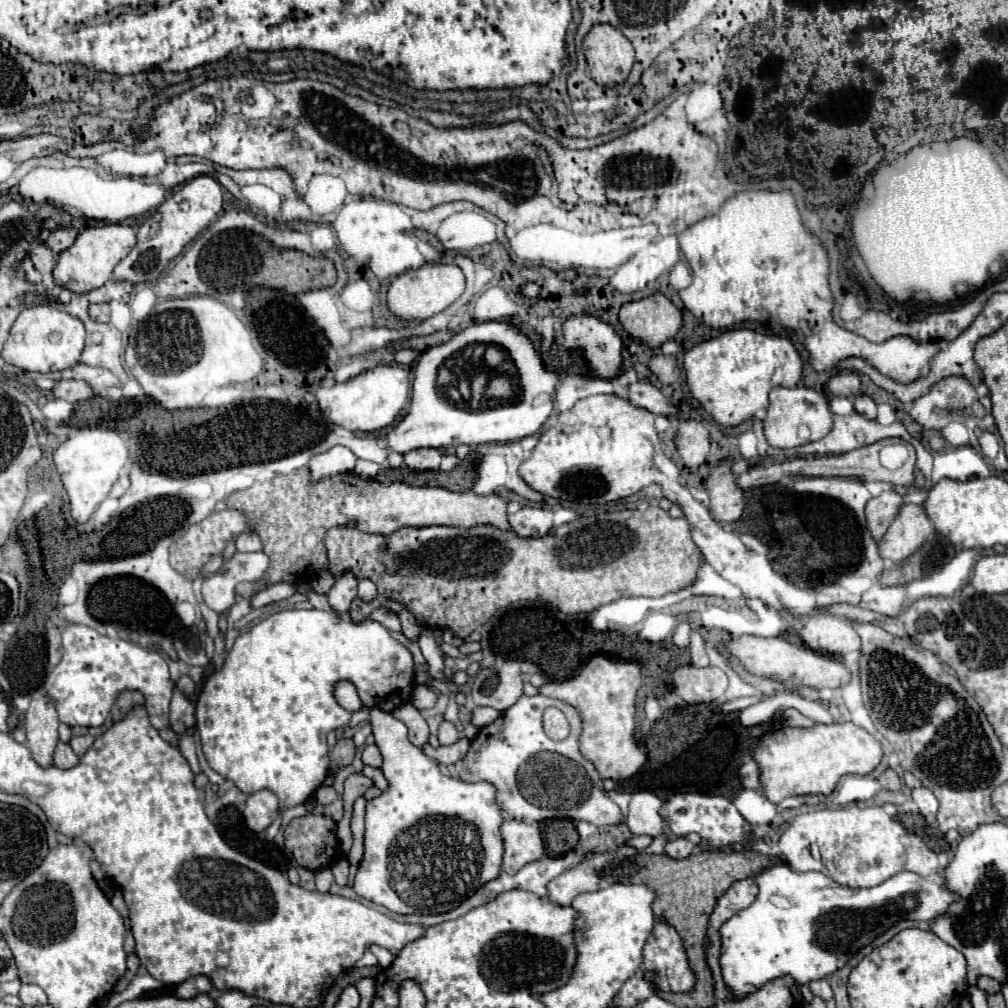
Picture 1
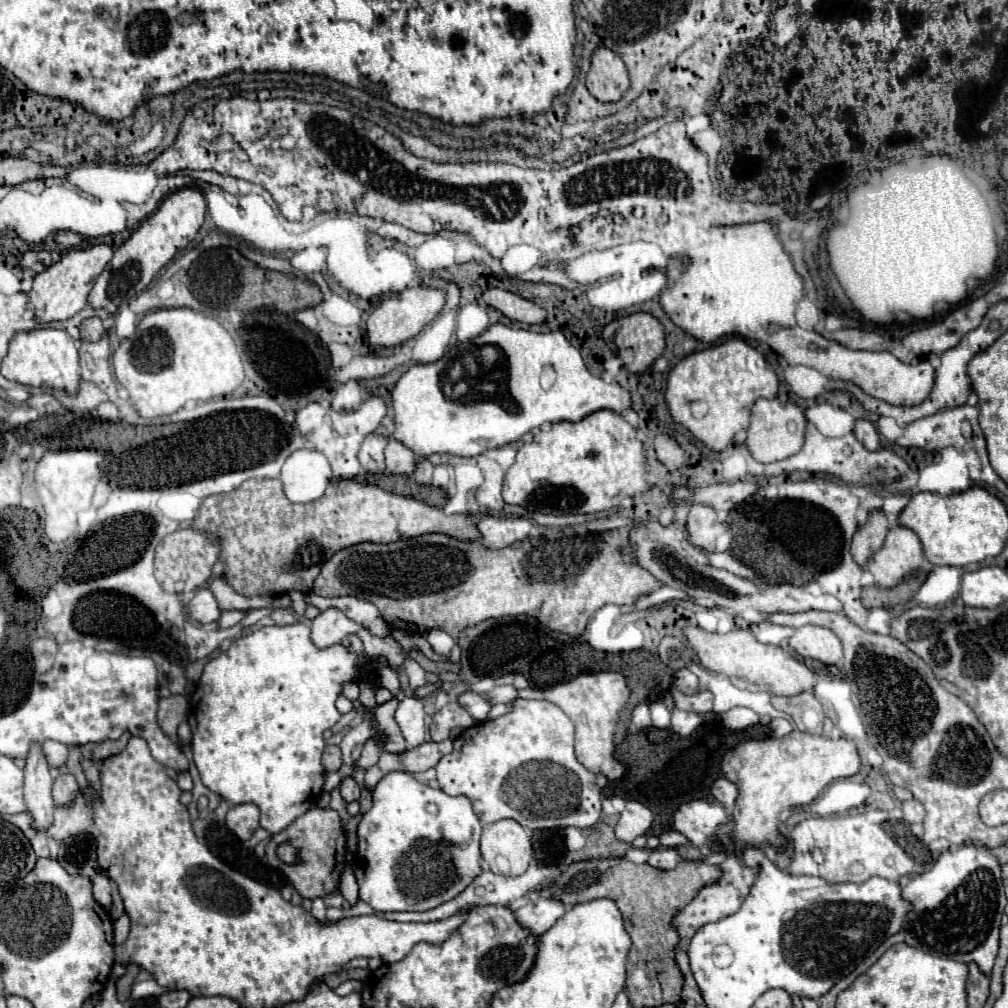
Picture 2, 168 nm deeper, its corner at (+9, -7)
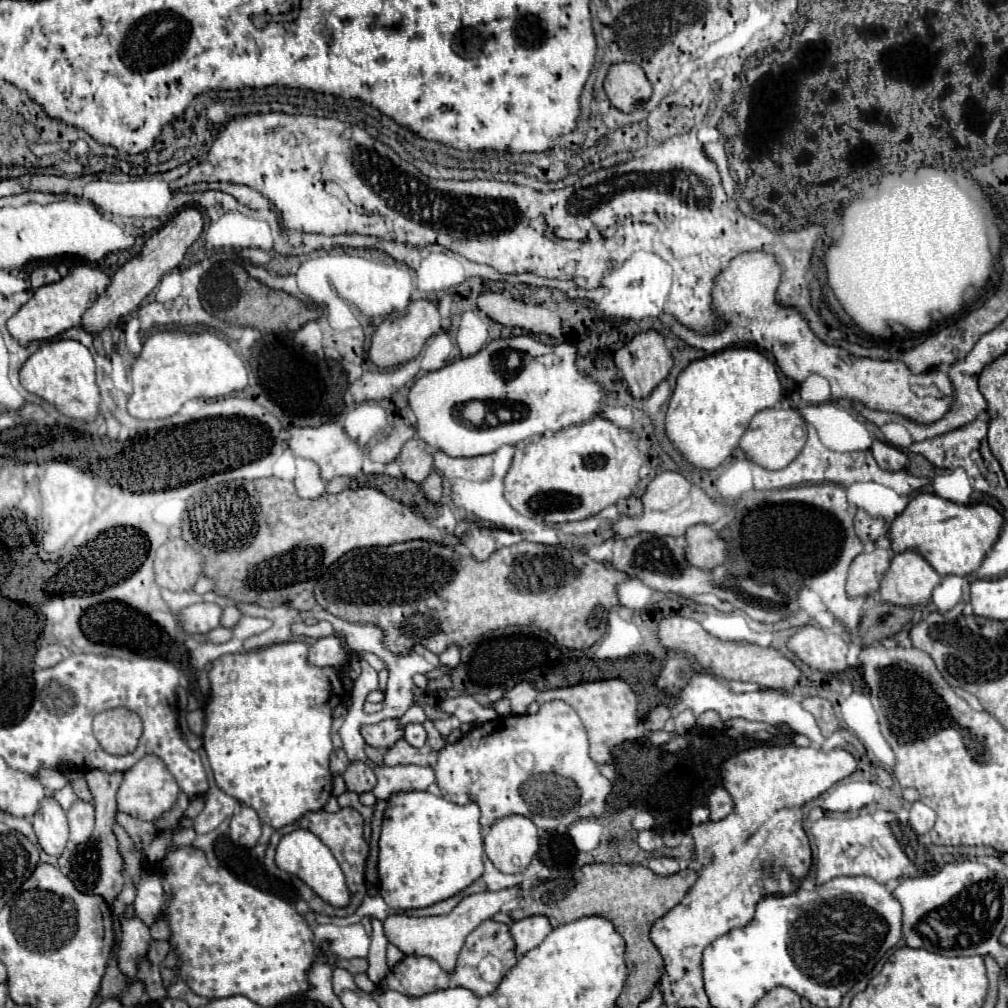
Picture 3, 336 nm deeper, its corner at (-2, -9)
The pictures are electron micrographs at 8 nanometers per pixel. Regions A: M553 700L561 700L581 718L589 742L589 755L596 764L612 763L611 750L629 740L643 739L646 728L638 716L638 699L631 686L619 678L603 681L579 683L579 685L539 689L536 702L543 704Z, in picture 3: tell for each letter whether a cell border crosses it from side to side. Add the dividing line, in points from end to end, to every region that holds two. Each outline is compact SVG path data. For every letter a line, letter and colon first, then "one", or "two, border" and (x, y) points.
A: one

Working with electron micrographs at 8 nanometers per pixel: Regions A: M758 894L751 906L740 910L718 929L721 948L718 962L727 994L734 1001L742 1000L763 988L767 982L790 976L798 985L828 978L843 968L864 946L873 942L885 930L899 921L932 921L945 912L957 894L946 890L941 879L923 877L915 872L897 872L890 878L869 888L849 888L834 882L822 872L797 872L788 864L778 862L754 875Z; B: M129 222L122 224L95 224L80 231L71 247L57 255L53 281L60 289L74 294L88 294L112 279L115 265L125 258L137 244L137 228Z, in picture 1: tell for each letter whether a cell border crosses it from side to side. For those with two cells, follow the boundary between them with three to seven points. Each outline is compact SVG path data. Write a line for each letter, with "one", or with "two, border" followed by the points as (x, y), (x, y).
A: one
B: one

